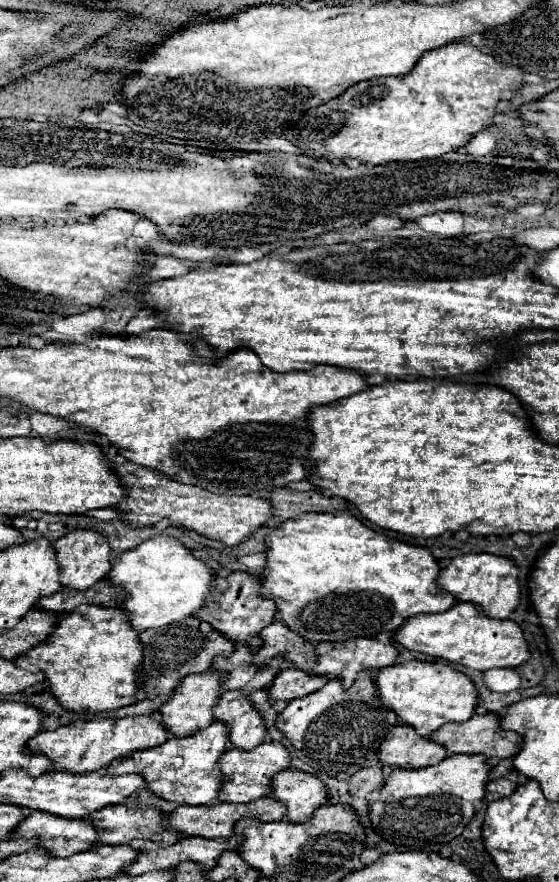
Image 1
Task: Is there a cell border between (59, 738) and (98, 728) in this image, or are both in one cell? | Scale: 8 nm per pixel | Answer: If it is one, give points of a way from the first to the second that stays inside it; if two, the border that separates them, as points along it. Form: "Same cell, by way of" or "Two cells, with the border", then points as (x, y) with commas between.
Same cell, by way of (67, 738), (72, 746)

